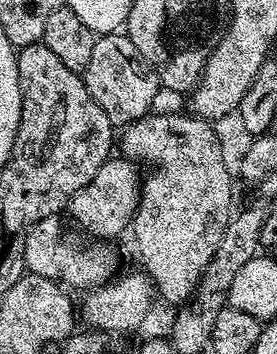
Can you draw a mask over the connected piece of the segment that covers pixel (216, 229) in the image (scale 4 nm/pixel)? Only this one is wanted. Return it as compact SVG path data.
M189 112L183 113L162 113L159 117L147 115L134 121L132 124L125 126L120 133L120 153L127 159L137 159L143 166L150 165L150 174L145 174L142 183L142 194L138 200L138 209L134 212L132 222L132 233L134 229L134 245L138 248L138 257L142 260L141 268L147 277L156 286L156 293L159 298L163 297L172 307L178 307L190 300L194 289L200 283L201 276L204 275L208 263L212 262L212 257L216 254L216 249L220 244L220 239L224 236L224 231L228 227L232 214L235 212L234 207L234 189L230 186L230 169L226 166L226 157L222 154L222 141L218 138L218 133L211 122L206 121L203 117L196 117Z

